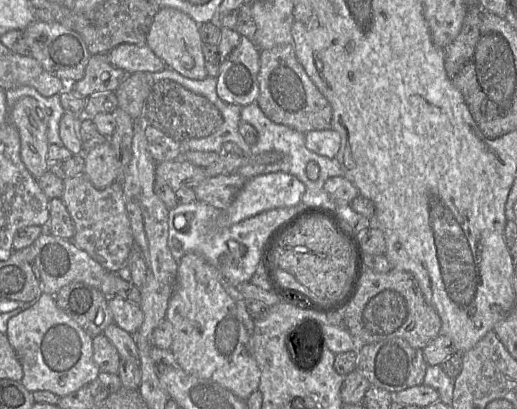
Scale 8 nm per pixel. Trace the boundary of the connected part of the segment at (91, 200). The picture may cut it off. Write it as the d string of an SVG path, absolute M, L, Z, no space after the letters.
M86 174L65 179L61 200L69 211L74 225L73 243L97 261L108 272L116 273L128 266L128 258L136 243L126 212L123 185L113 182L105 189L96 189Z

